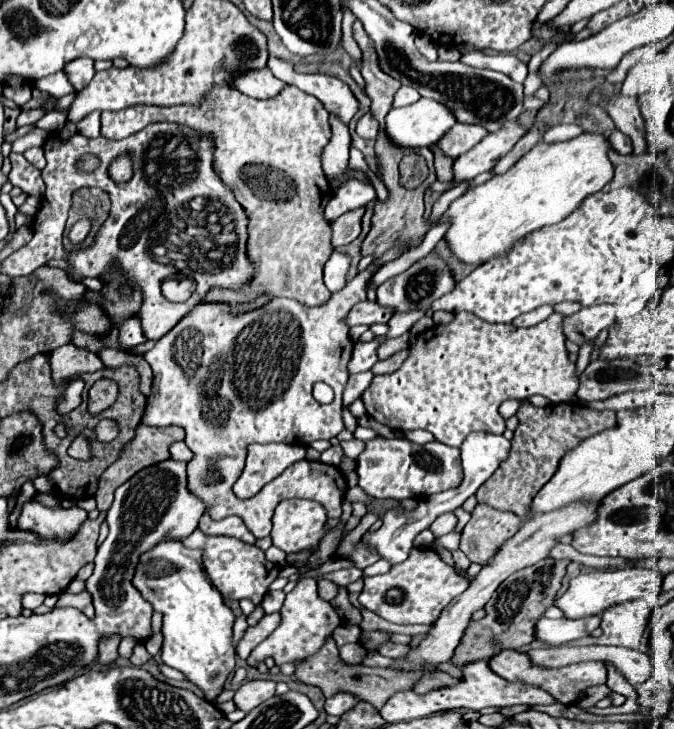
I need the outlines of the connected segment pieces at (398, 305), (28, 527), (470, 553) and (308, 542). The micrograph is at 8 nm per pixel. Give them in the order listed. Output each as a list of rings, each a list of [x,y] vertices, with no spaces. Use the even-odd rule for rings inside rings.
[[[429,254],[423,260],[415,262],[407,272],[389,278],[377,288],[377,302],[381,306],[393,308],[393,312],[409,312],[409,310],[429,310],[435,300],[439,300],[443,294],[451,292],[455,288],[455,280],[447,266],[435,256]]]
[[[27,502],[19,516],[19,528],[25,532],[37,532],[37,536],[45,536],[49,540],[69,540],[73,532],[87,520],[87,510],[81,506],[71,508],[45,508],[37,502]]]
[[[477,504],[471,512],[471,520],[461,534],[463,554],[477,564],[485,564],[497,548],[517,532],[521,520],[513,512],[501,512],[489,508],[489,504]]]
[[[283,500],[273,516],[273,546],[283,552],[299,552],[317,548],[325,530],[325,508],[311,500]]]

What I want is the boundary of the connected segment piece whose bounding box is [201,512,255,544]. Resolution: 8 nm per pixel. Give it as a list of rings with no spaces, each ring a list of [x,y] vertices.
[[[207,512],[201,516],[201,530],[205,534],[223,534],[223,536],[235,536],[247,544],[255,544],[255,536],[249,532],[245,522],[237,516],[229,516],[225,520],[211,520]]]

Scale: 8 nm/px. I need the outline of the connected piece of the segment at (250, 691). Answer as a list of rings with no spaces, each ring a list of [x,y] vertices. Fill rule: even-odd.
[[[249,680],[239,686],[233,700],[237,708],[241,708],[243,712],[249,712],[255,706],[259,706],[261,702],[269,700],[275,694],[275,688],[277,688],[277,682],[273,680]]]

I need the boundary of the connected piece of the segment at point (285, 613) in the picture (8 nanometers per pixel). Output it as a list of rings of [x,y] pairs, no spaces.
[[[301,578],[297,582],[297,586],[286,594],[283,606],[280,610],[281,624],[279,628],[265,638],[247,658],[247,662],[251,666],[257,666],[259,660],[265,660],[267,656],[271,656],[275,660],[275,664],[283,664],[283,662],[295,662],[295,660],[303,660],[305,656],[315,654],[327,636],[333,634],[333,630],[341,624],[339,616],[335,614],[335,610],[331,608],[331,604],[327,600],[323,600],[319,596],[319,586],[315,578]]]

